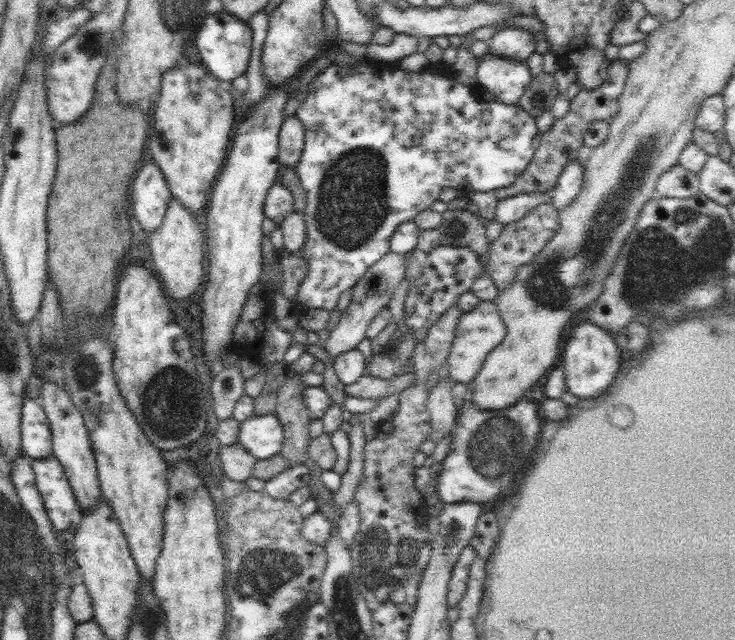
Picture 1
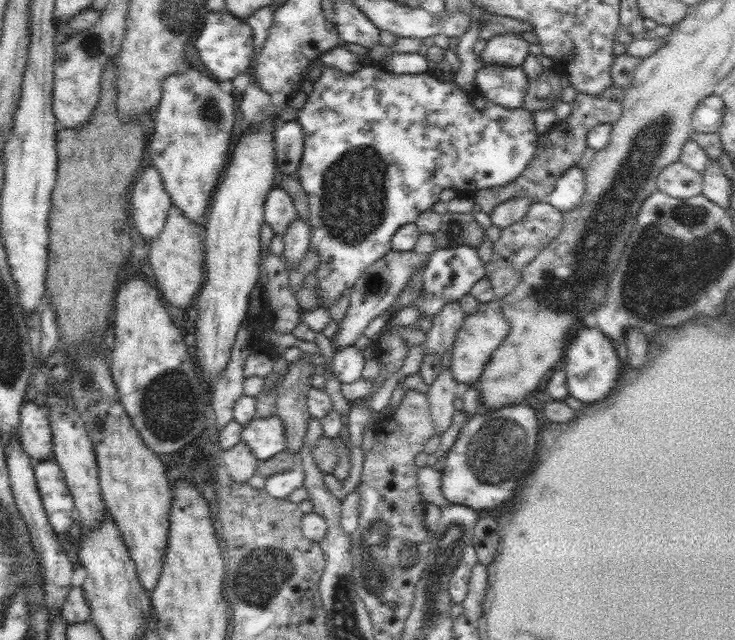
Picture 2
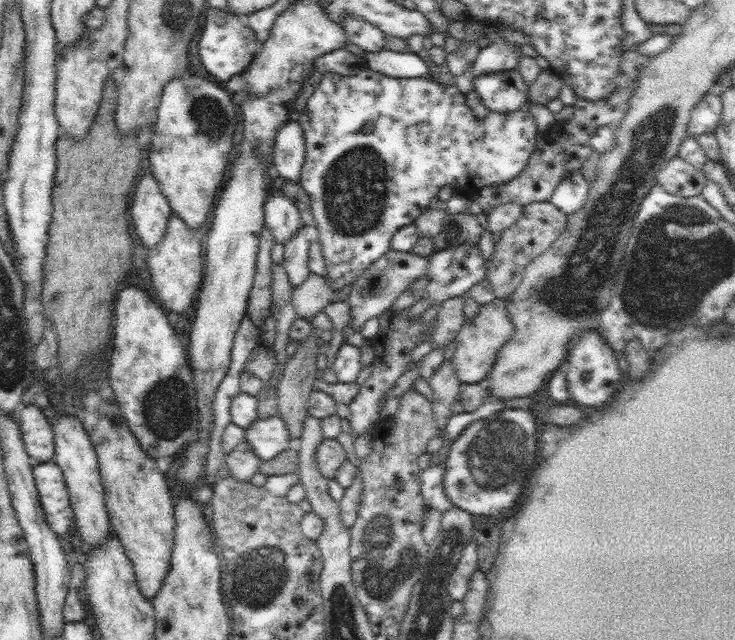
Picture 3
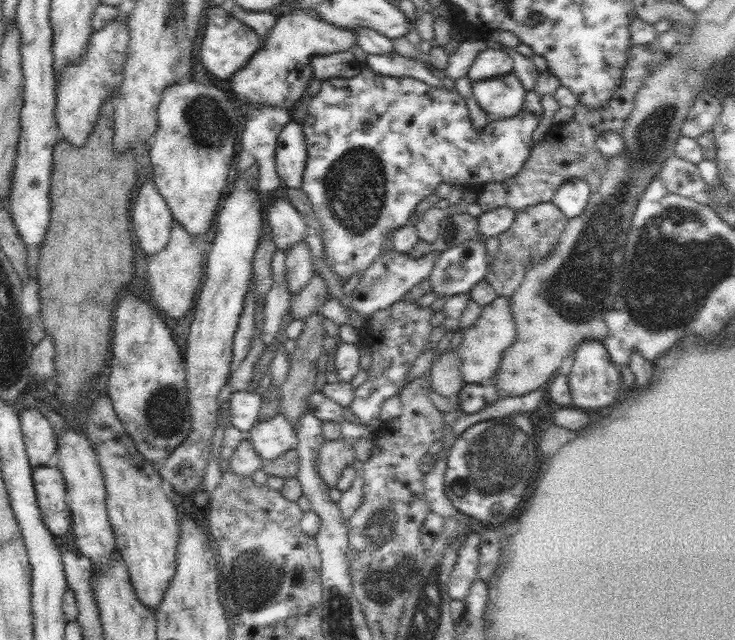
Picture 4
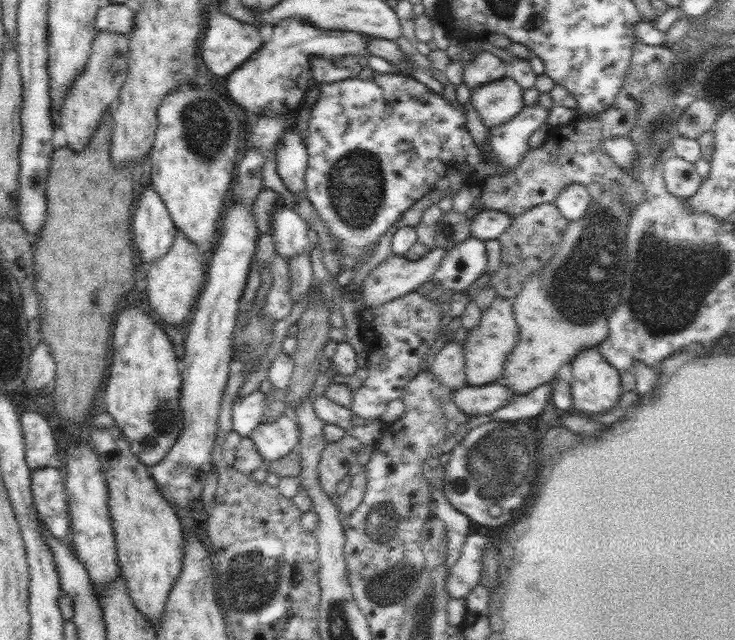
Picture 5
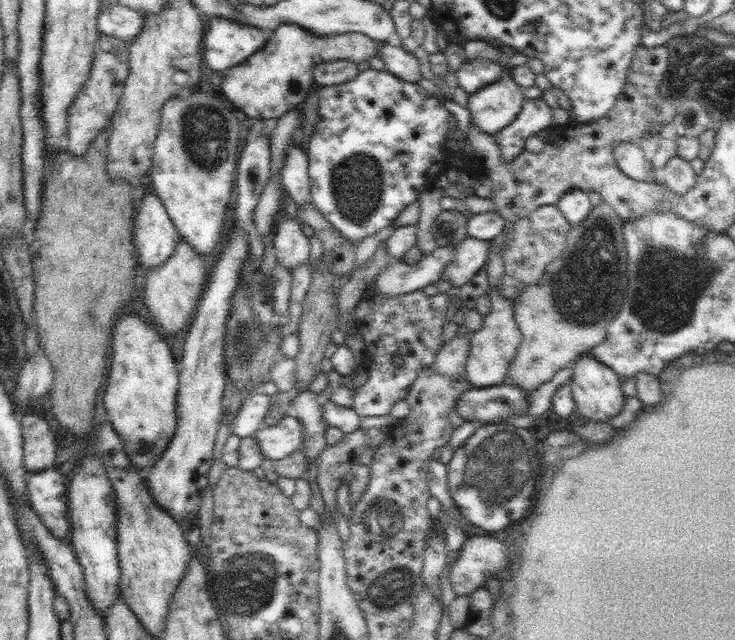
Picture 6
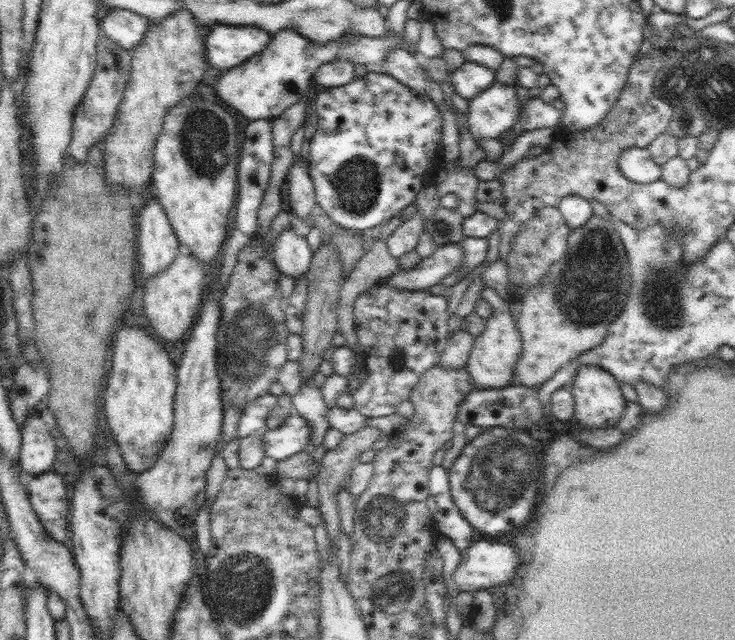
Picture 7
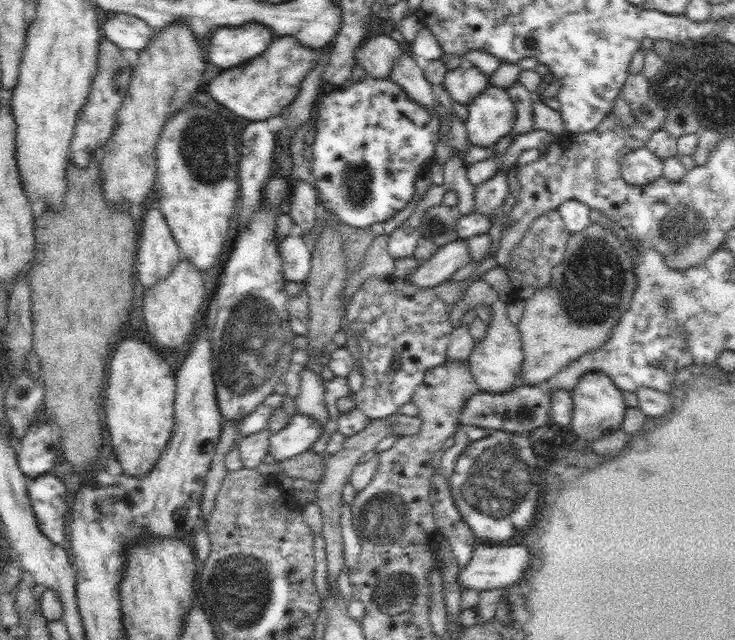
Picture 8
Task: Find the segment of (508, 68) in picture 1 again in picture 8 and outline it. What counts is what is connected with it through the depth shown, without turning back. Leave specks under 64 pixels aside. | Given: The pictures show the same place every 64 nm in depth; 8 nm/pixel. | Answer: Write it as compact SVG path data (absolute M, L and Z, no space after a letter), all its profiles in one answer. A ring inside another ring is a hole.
M488 85L470 101L465 120L467 136L476 146L501 146L516 122L516 105L506 88Z

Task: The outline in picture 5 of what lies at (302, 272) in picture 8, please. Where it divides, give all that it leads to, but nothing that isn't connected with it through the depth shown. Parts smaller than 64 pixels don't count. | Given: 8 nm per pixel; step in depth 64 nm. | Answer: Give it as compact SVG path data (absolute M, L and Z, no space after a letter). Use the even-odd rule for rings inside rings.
M280 200L271 215L271 234L276 252L289 262L298 253L311 248L307 231L309 227L302 216L293 208L285 206Z

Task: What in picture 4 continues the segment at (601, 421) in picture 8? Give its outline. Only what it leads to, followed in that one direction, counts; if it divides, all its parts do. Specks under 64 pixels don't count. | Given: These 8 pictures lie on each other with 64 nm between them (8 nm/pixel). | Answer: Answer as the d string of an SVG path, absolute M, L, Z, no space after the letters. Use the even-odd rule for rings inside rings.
M585 340L576 348L571 371L567 376L573 406L580 409L598 408L605 410L608 405L612 406L614 402L617 402L625 390L622 375L600 340Z

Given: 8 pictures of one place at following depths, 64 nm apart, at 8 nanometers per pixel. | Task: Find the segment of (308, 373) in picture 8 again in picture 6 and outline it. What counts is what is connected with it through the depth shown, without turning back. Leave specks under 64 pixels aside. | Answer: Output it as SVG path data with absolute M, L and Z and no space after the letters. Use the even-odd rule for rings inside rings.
M310 389L302 390L291 402L291 413L298 417L304 426L303 452L308 460L316 460L327 447L325 432L328 422L322 414L322 396Z

